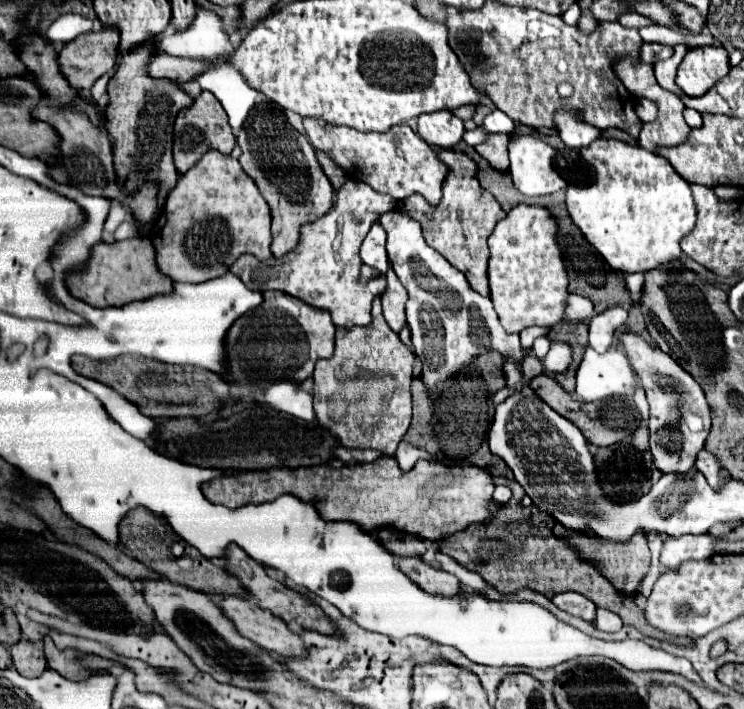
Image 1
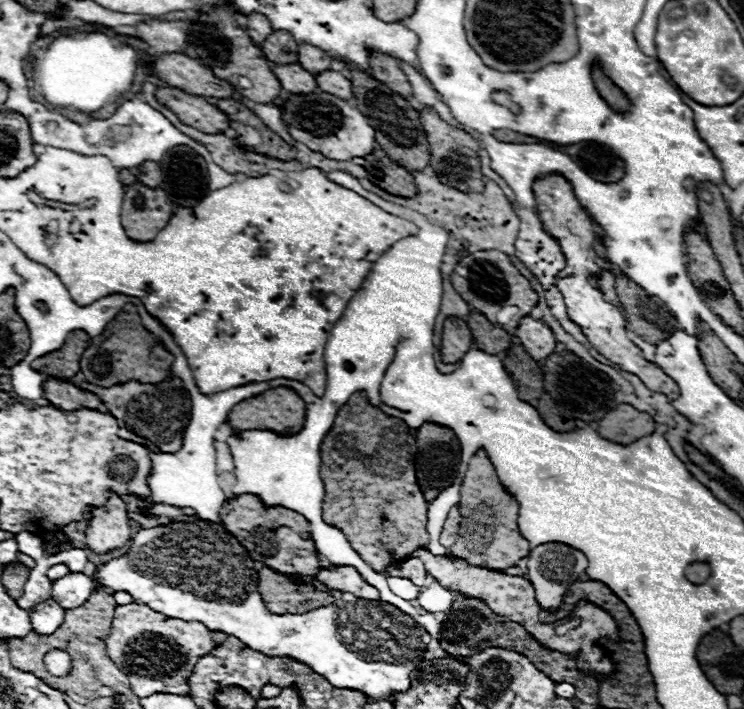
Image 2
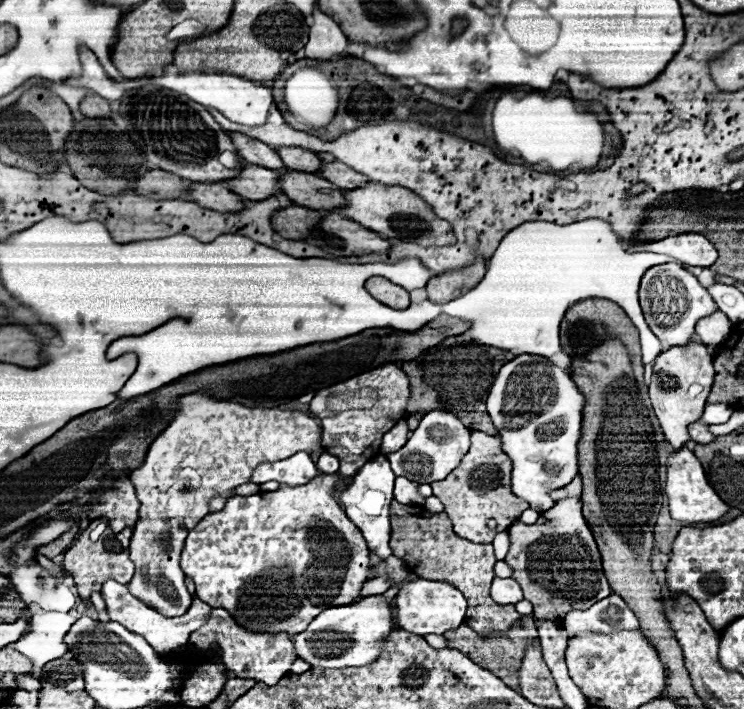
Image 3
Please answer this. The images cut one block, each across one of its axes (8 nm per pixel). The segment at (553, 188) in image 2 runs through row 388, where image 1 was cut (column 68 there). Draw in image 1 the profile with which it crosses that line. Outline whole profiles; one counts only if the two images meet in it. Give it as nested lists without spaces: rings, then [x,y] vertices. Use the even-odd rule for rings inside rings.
[[[50,636],[44,638],[44,650],[46,650],[48,666],[52,670],[56,670],[58,674],[62,674],[64,678],[70,678],[70,680],[86,680],[90,676],[90,672],[94,672],[94,670],[110,670],[114,666],[114,662],[110,662],[106,658],[78,656],[74,650],[60,652],[54,646]]]

